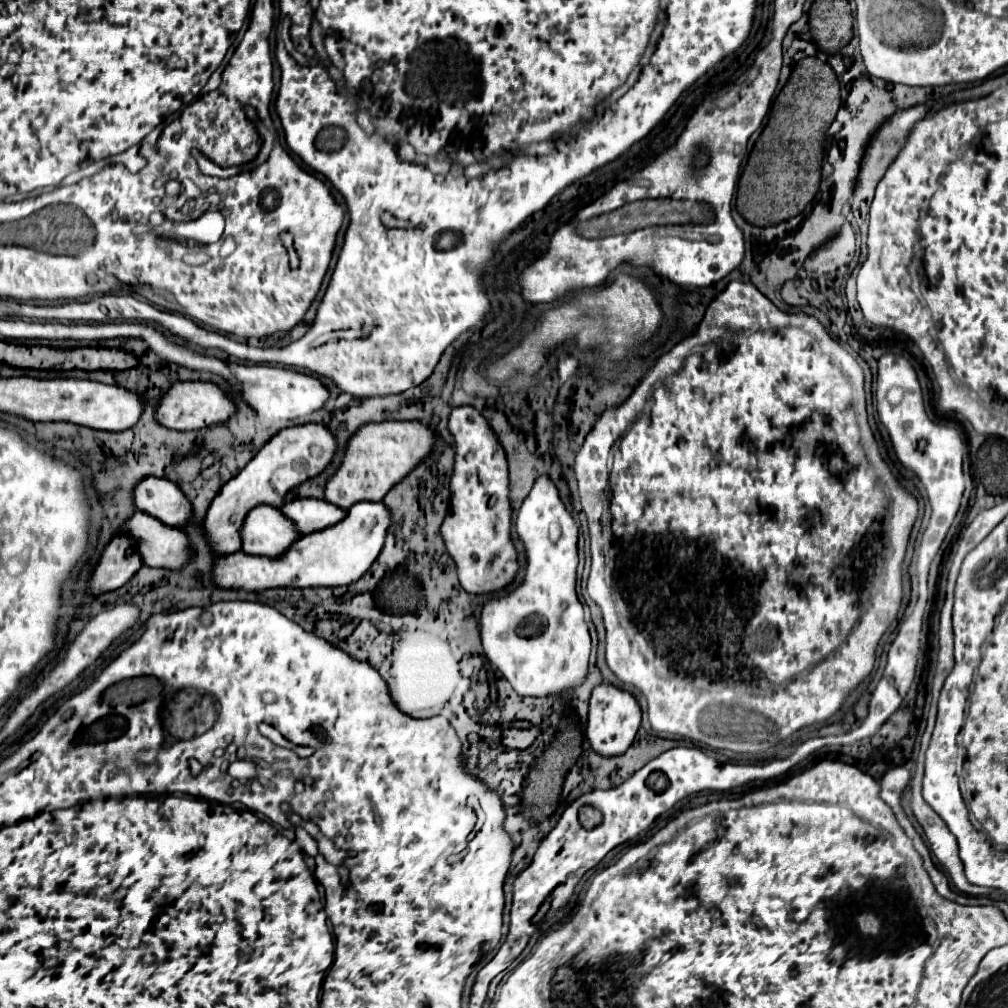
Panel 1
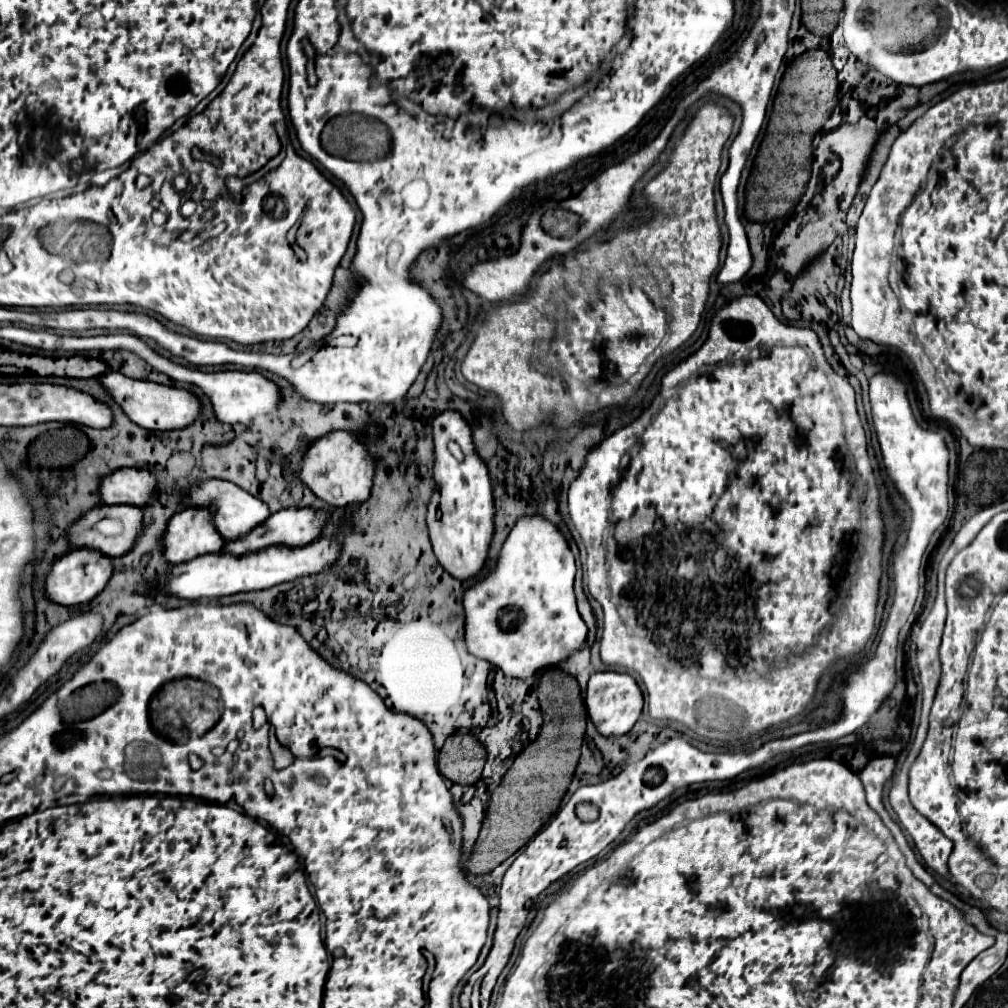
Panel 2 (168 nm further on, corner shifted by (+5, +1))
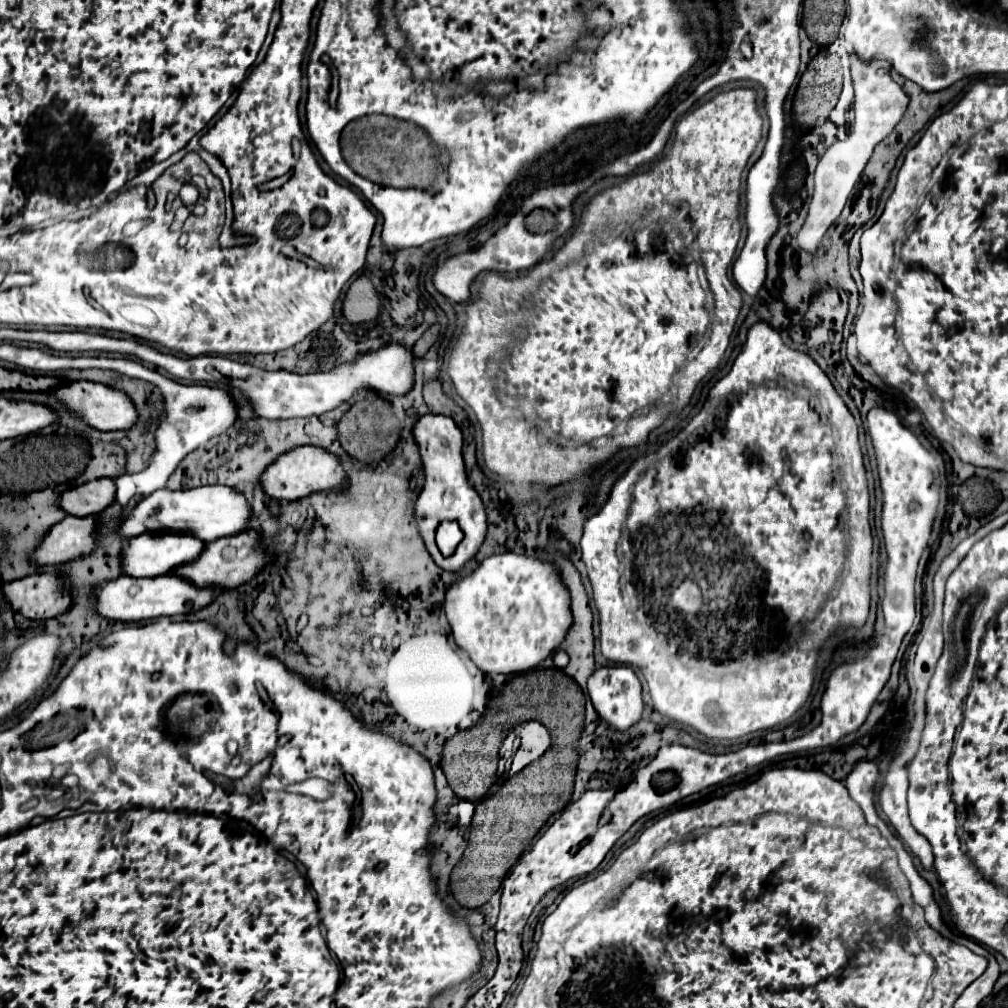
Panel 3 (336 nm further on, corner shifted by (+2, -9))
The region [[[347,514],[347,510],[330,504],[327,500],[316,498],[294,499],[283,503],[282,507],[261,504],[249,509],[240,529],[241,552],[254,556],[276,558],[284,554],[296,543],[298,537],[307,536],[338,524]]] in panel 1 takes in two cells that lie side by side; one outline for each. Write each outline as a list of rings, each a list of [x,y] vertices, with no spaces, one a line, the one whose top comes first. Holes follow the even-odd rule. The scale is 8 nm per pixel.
[[[316,498],[291,500],[283,503],[280,511],[295,524],[300,537],[334,526],[347,514],[347,510],[338,508],[327,500]]]
[[[261,504],[249,509],[240,529],[241,552],[276,558],[296,543],[300,534],[280,508]]]

